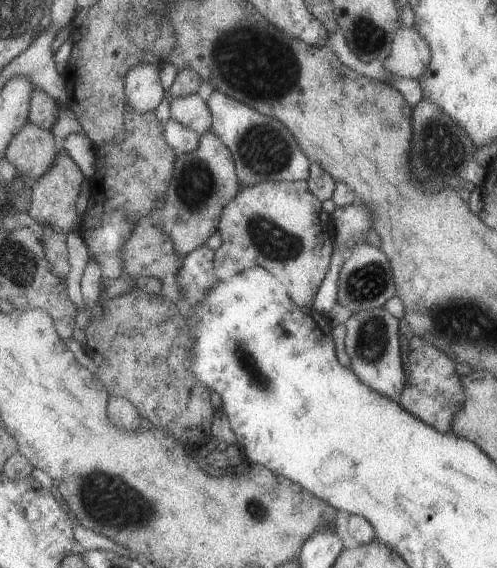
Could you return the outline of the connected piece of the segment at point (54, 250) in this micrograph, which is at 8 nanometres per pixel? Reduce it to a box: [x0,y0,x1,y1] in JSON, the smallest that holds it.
[39,224,69,280]

